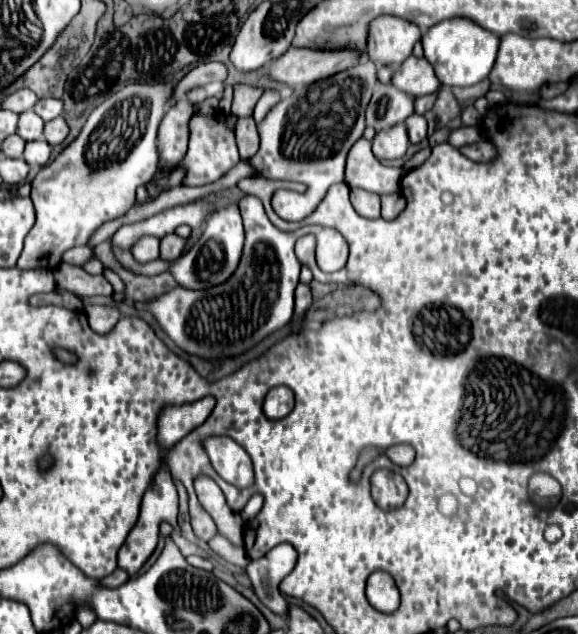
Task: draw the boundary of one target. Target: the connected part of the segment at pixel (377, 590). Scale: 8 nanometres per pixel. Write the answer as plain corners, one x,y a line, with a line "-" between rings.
376,571
368,577
366,597
368,597
370,605
382,613
394,613
400,605
398,587
396,587
394,579
384,571

